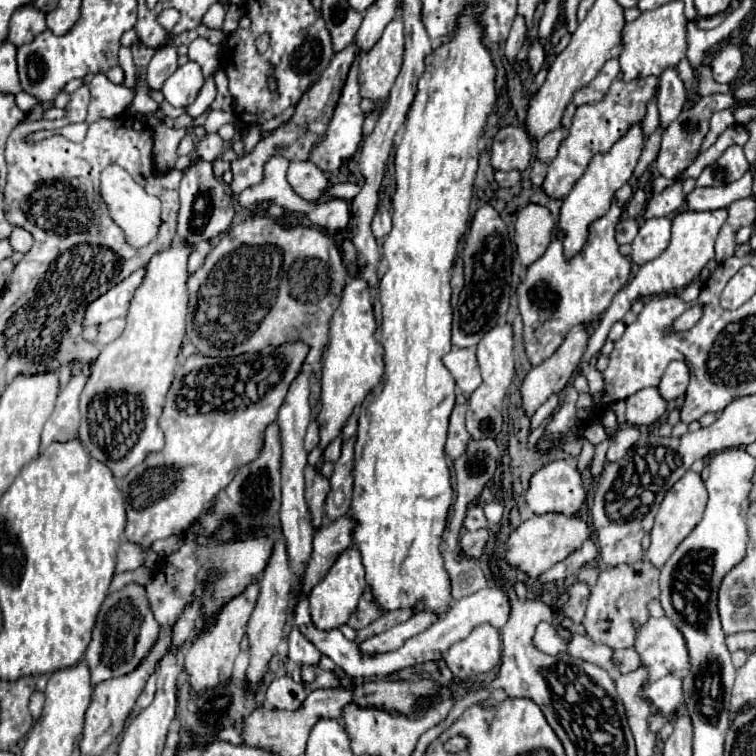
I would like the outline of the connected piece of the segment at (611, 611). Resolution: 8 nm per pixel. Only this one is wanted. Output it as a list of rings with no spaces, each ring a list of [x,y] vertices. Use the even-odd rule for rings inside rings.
[[[641,561],[635,565],[619,565],[607,567],[599,573],[595,587],[591,589],[591,597],[587,603],[585,617],[581,625],[589,639],[599,645],[607,645],[611,649],[627,649],[635,641],[635,627],[633,621],[647,621],[649,611],[647,603],[659,597],[659,569],[653,567],[649,561]]]

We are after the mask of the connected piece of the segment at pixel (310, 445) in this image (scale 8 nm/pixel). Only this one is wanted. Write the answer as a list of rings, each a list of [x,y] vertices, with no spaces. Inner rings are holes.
[[[311,421],[307,427],[307,435],[305,435],[305,449],[311,451],[319,445],[319,423]]]

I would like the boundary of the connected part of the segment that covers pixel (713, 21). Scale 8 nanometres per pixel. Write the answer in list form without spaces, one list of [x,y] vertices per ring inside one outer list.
[[[721,13],[707,18],[697,18],[695,22],[700,29],[709,30],[719,26],[725,17],[726,13]]]

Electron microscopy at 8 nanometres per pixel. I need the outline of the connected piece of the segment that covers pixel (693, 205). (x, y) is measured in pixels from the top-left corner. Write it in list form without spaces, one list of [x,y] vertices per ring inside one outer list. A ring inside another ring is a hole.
[[[749,169],[741,179],[721,185],[721,187],[695,187],[687,195],[687,207],[693,211],[713,211],[727,209],[733,201],[751,197],[753,185],[753,169]]]

